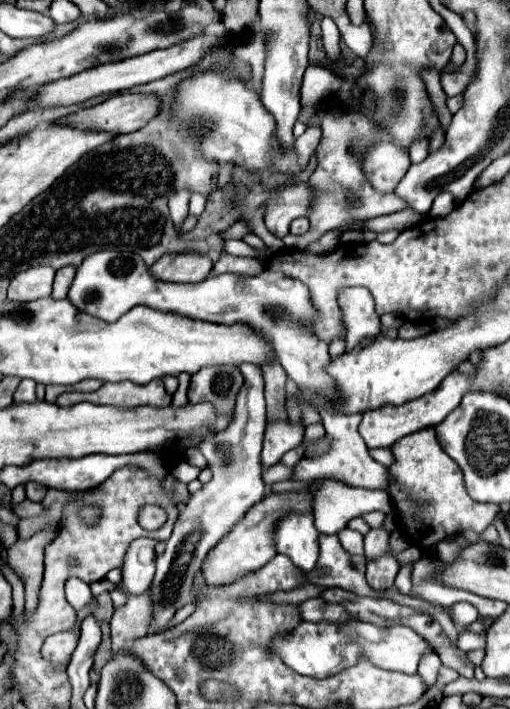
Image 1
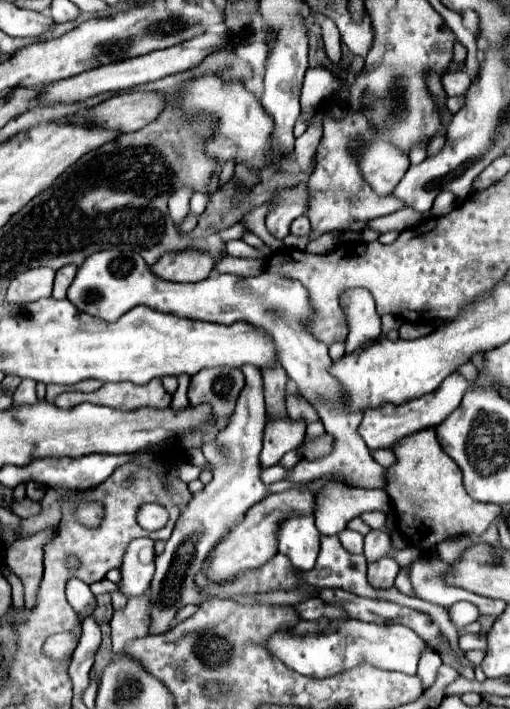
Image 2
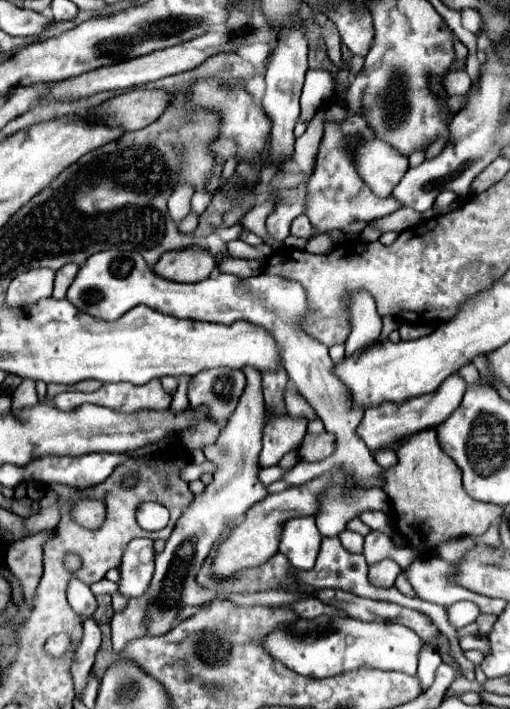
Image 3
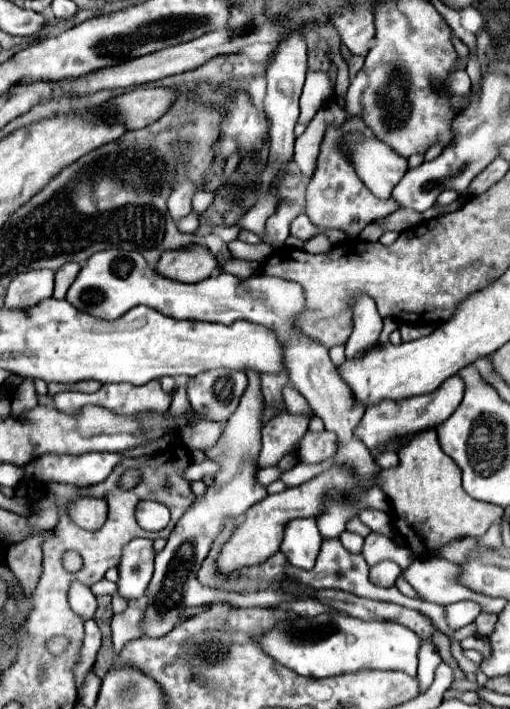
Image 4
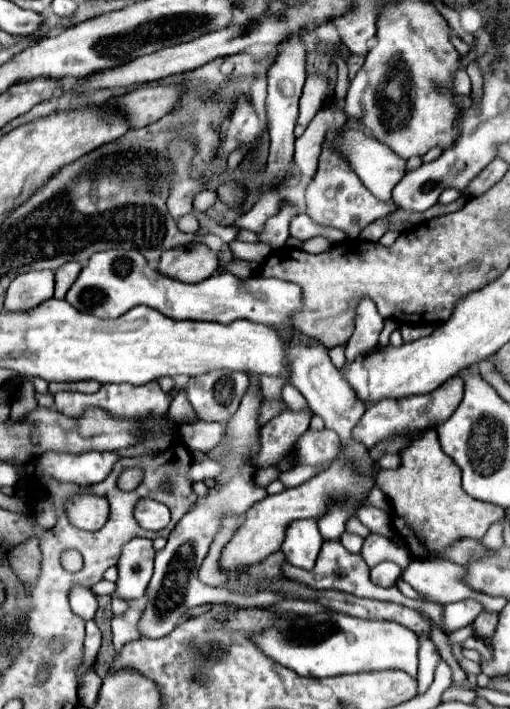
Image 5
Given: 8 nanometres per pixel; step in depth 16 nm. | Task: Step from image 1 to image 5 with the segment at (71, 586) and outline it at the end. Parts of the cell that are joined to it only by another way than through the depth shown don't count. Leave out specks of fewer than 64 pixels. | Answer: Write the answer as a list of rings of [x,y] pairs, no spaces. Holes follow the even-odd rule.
[[[74,586],[70,592],[70,606],[72,612],[76,616],[80,616],[82,620],[92,620],[96,610],[98,610],[98,602],[96,596],[92,594],[92,590],[82,588],[82,586]]]

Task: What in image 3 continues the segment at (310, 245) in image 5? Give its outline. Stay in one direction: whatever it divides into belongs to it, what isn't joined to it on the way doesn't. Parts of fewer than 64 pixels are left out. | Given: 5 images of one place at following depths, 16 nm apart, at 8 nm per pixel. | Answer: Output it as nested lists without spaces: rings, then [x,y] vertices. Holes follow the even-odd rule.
[[[318,234],[316,238],[310,238],[310,240],[306,242],[306,246],[304,246],[304,250],[310,252],[310,254],[326,254],[326,252],[330,252],[332,248],[334,248],[334,242],[330,240],[328,234]]]

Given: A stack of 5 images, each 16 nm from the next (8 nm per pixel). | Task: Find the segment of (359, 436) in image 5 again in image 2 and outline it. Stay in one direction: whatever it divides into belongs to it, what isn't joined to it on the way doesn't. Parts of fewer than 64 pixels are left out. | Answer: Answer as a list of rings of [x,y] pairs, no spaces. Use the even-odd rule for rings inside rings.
[[[454,372],[432,394],[424,394],[424,396],[408,400],[400,406],[398,404],[382,404],[378,408],[368,408],[368,412],[364,412],[364,418],[358,426],[358,434],[362,436],[362,440],[366,442],[366,446],[370,450],[390,448],[404,436],[410,436],[412,432],[420,432],[422,428],[438,426],[444,418],[448,418],[454,412],[454,408],[460,404],[462,396],[468,388],[470,388],[470,382],[464,376],[460,376],[458,372]]]

